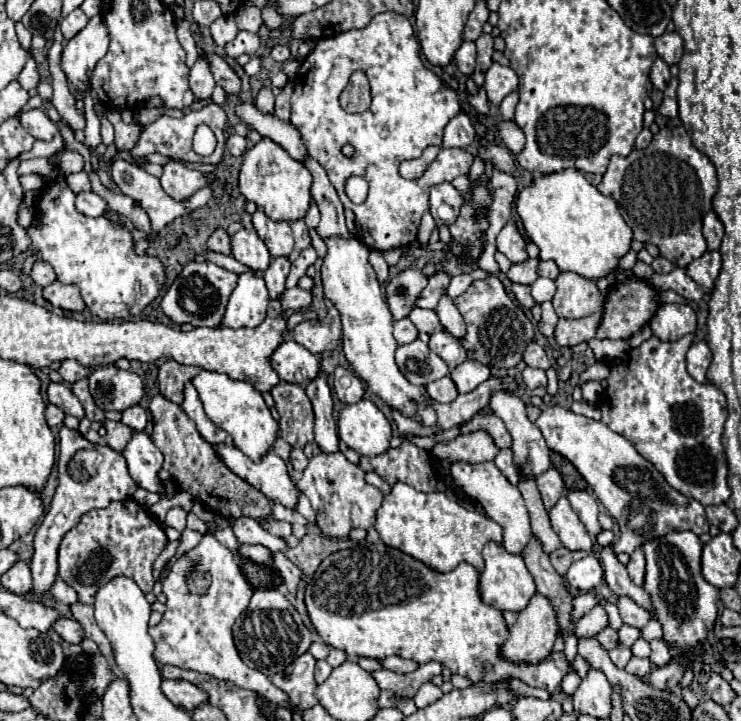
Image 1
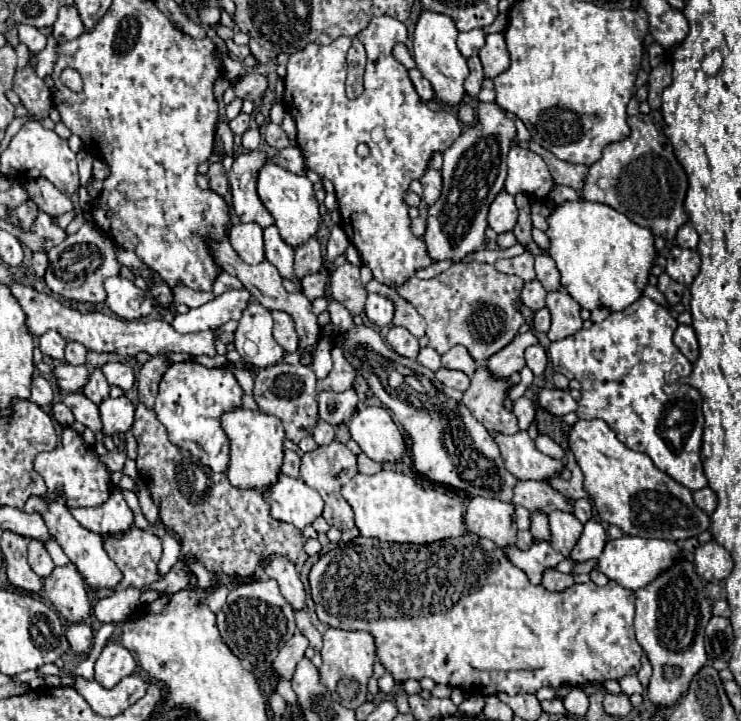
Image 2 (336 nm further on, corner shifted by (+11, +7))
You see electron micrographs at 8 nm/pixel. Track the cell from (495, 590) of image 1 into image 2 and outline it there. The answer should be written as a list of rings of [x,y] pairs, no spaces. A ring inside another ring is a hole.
[[[475,496],[467,504],[465,524],[469,532],[489,538],[499,548],[505,548],[507,544],[515,544],[517,528],[513,524],[513,512],[515,506],[511,502]]]

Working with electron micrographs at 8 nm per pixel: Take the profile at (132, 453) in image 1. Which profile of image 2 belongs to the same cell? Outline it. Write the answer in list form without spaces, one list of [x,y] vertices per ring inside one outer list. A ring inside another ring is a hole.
[[[119,396],[119,398],[105,398],[101,400],[101,420],[103,420],[103,432],[105,434],[121,434],[127,432],[133,424],[133,414],[135,408],[129,398]]]

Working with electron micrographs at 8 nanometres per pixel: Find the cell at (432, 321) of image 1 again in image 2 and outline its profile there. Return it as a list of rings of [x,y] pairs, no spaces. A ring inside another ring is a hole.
[[[469,262],[453,264],[431,280],[411,278],[397,292],[427,320],[427,338],[435,352],[445,354],[455,344],[463,344],[473,360],[483,364],[517,336],[523,322],[529,324],[533,318],[533,312],[519,300],[521,286],[519,276],[501,274],[485,262]]]

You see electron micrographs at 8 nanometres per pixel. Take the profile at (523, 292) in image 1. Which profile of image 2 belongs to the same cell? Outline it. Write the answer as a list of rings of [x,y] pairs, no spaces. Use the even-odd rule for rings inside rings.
[[[531,280],[531,282],[525,282],[523,286],[523,292],[521,292],[521,300],[527,308],[531,308],[533,312],[545,308],[545,288],[537,282],[537,280]]]

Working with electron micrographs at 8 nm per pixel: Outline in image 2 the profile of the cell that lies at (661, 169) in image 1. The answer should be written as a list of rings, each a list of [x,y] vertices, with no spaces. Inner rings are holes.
[[[645,114],[629,116],[627,124],[631,128],[631,134],[621,142],[613,142],[609,146],[605,146],[603,158],[589,168],[581,196],[589,202],[607,204],[641,226],[649,226],[655,236],[663,236],[667,240],[673,240],[677,230],[687,222],[687,214],[683,210],[683,200],[687,194],[687,176],[673,154],[671,142],[663,134],[657,132],[657,128],[649,120],[649,116],[645,116]]]

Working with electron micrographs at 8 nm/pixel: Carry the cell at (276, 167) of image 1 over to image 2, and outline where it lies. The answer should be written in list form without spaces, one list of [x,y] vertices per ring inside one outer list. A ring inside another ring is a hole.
[[[267,164],[259,172],[257,192],[259,192],[259,198],[265,204],[265,208],[275,218],[275,226],[279,228],[281,238],[291,248],[301,246],[301,242],[307,242],[313,234],[317,234],[319,222],[321,222],[321,212],[319,212],[317,198],[313,194],[313,184],[307,176],[293,174],[285,168],[281,168],[279,164]]]

